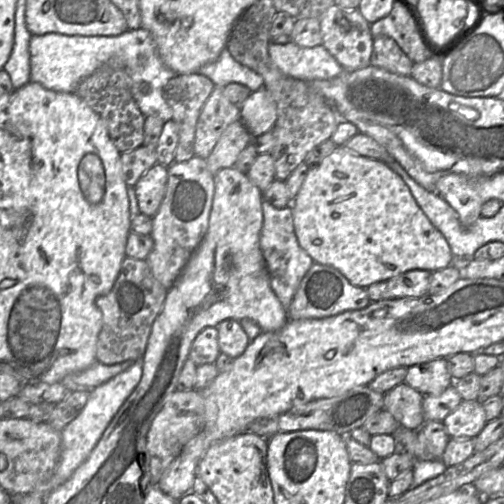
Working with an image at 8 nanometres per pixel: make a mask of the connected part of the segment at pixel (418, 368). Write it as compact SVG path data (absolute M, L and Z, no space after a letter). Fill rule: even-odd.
M439 358L408 367L406 384L423 395L440 395L452 384L446 358Z

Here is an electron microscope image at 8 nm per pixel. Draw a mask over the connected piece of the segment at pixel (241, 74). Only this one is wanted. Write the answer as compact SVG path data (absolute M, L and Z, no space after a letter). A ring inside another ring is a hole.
M227 48L223 49L216 61L202 66L197 73L207 76L220 87L229 83L239 83L247 86L252 92L264 88L263 77L237 62Z

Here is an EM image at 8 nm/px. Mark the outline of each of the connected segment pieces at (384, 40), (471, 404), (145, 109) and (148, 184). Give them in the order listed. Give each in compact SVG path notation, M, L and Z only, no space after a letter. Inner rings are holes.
M387 36L373 38L370 62L372 66L401 76L410 76L414 65L396 41Z
M463 400L442 421L451 438L475 437L488 420L483 405L478 400Z
M144 28L136 30L128 29L118 36L81 36L63 35L59 33L32 35L30 40L30 81L39 83L52 91L75 93L78 85L85 78L90 76L109 60L121 60L124 64L124 68L131 78L131 93L145 117L155 115L165 122L173 119L172 108L164 99L162 91L168 81L176 77L177 74L163 63L152 34ZM142 82L149 83L150 85L150 93L147 95L144 95L140 90L140 84Z
M158 162L144 173L134 191L141 214L153 217L165 196L168 168Z

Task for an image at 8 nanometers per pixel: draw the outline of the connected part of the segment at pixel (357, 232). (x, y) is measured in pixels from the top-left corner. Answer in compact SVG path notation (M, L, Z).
M335 147L334 151L318 165L310 166L308 174L290 206L293 213L294 232L301 248L315 263L334 267L354 286L367 288L374 283L387 281L411 270L425 270L433 273L453 263L453 254L447 240L423 213L402 178L386 163L361 156L345 147Z

